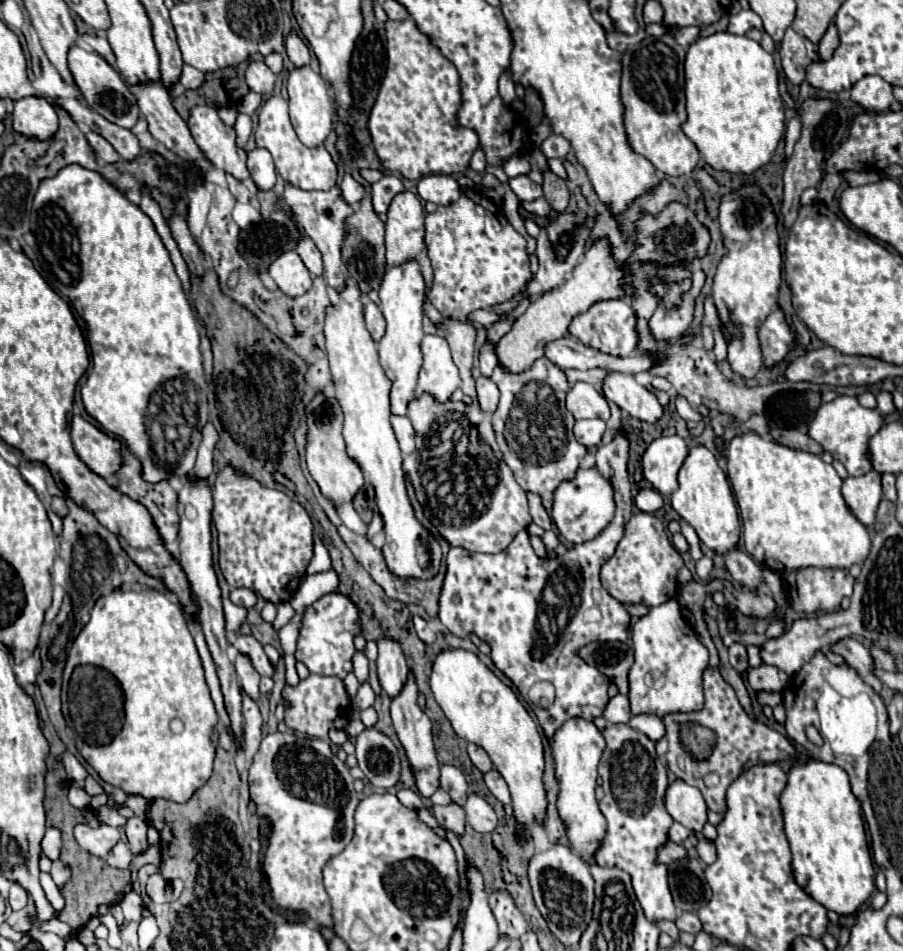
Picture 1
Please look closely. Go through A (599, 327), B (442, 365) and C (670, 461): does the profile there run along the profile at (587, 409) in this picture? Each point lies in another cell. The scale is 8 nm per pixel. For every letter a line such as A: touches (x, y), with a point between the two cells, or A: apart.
A: apart
B: apart
C: apart

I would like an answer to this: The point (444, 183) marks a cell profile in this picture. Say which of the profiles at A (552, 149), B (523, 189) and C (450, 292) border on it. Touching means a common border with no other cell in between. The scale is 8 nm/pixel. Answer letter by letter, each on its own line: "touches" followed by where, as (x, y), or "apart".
A: apart
B: apart
C: touches (451, 202)

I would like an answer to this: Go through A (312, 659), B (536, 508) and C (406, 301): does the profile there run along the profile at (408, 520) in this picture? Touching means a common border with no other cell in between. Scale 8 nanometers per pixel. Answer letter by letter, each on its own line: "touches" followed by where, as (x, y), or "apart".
A: apart
B: apart
C: touches (386, 377)

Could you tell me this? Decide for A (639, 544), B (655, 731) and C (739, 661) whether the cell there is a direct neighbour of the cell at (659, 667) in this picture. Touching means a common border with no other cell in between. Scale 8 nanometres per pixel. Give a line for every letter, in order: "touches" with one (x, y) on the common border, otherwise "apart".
A: touches (660, 604)
B: touches (648, 714)
C: apart

